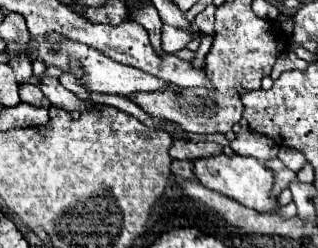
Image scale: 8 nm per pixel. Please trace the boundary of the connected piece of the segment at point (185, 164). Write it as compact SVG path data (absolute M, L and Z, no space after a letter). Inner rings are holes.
M174 160L172 172L180 178L194 178L194 162L192 160Z

